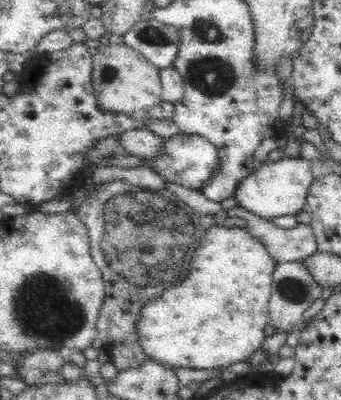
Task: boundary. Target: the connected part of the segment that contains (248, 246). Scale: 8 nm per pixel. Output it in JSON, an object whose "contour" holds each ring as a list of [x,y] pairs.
{"contour":[[[216,224],[207,228],[204,238],[200,240],[200,246],[196,248],[196,252],[194,252],[194,256],[192,256],[192,272],[188,274],[188,278],[184,278],[178,286],[172,286],[172,288],[164,290],[160,296],[144,302],[144,306],[141,308],[140,318],[136,323],[136,332],[139,336],[140,347],[142,347],[144,352],[154,361],[166,363],[176,368],[182,366],[182,368],[215,368],[220,370],[222,366],[227,367],[230,364],[234,364],[234,362],[247,361],[249,356],[254,354],[254,352],[262,346],[262,342],[264,342],[265,338],[264,326],[270,324],[268,320],[268,301],[271,298],[272,274],[276,265],[276,261],[272,259],[272,256],[268,253],[268,249],[266,249],[266,245],[258,241],[256,237],[252,237],[252,235],[246,231],[246,228],[231,228],[223,224]]]}

